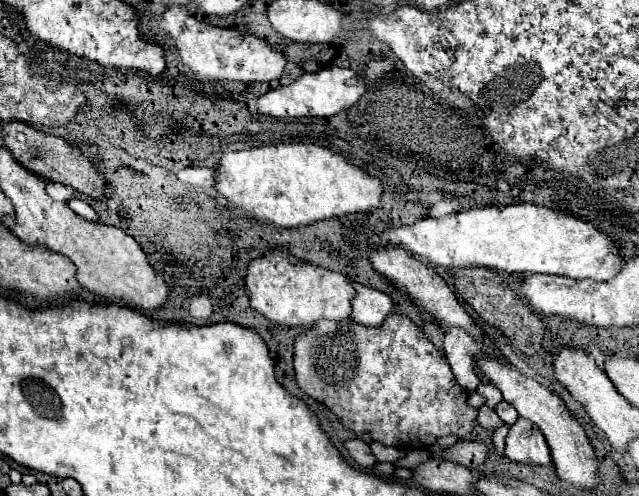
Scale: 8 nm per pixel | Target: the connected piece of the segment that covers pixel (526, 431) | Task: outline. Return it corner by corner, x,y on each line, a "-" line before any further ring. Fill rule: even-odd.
518,418
506,436
506,456
512,462
548,466
552,464
550,448
540,430
536,430
528,420

